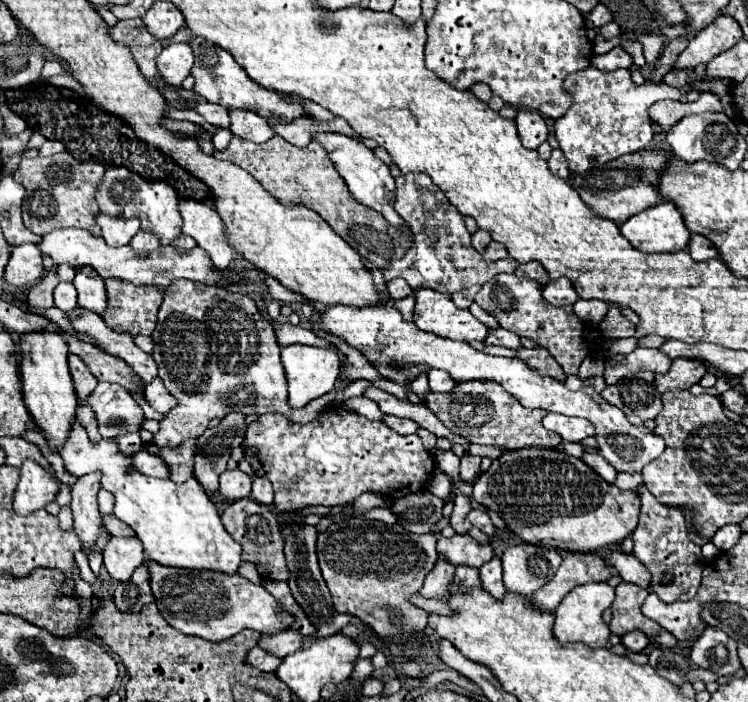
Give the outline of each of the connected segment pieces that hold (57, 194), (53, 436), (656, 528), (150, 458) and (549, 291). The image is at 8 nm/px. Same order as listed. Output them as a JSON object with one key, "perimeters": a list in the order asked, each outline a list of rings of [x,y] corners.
{"perimeters":[[[[68,152],[54,154],[50,158],[32,158],[22,160],[14,172],[14,180],[26,188],[22,202],[24,226],[34,234],[48,234],[56,228],[76,226],[88,230],[94,236],[100,236],[100,226],[96,224],[96,214],[100,214],[96,204],[96,190],[104,178],[106,168],[98,162],[78,162]]],[[[44,330],[38,334],[24,334],[20,340],[22,348],[22,396],[24,404],[34,420],[34,424],[44,432],[44,438],[52,452],[58,452],[74,424],[74,414],[78,408],[78,398],[74,392],[74,382],[68,372],[68,346],[62,336],[54,330]]],[[[644,490],[640,496],[642,496],[640,522],[632,532],[632,540],[634,540],[634,556],[652,574],[648,590],[654,592],[662,602],[690,600],[700,586],[704,568],[704,556],[700,552],[700,546],[690,542],[686,520],[680,508],[660,504],[648,490]]],[[[146,450],[136,452],[132,458],[132,470],[138,470],[146,476],[156,476],[156,478],[168,478],[168,466],[154,454],[148,454]]],[[[560,278],[560,280],[548,282],[546,286],[542,286],[542,296],[552,306],[568,306],[578,300],[578,294],[576,294],[572,282],[568,282],[568,278]]]]}

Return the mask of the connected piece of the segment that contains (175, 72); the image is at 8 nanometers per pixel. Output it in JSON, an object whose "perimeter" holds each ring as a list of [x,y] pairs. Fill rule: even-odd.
{"perimeter":[[[170,44],[158,56],[158,72],[170,86],[180,86],[194,64],[190,44]]]}

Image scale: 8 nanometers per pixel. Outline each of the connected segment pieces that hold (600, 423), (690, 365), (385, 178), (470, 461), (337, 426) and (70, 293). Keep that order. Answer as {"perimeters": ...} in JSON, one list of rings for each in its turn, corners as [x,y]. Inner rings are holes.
{"perimeters":[[[[378,304],[378,306],[370,306],[370,308],[352,308],[352,306],[328,306],[324,312],[312,312],[310,316],[310,324],[316,326],[332,336],[338,336],[342,340],[346,340],[348,346],[360,350],[366,360],[380,372],[382,378],[398,382],[398,384],[408,384],[412,382],[418,374],[428,372],[432,368],[438,370],[446,370],[454,382],[468,382],[468,380],[494,380],[498,384],[504,386],[506,392],[510,392],[512,396],[516,396],[520,400],[522,406],[526,408],[544,408],[544,410],[554,410],[566,416],[580,416],[580,418],[588,418],[594,428],[596,428],[596,442],[598,442],[598,450],[600,454],[616,468],[616,472],[642,472],[642,468],[652,462],[654,458],[658,458],[664,452],[664,440],[660,436],[656,436],[652,430],[648,430],[646,426],[634,426],[626,420],[626,416],[616,410],[616,406],[612,406],[610,402],[604,402],[604,398],[592,388],[592,386],[584,386],[578,392],[568,390],[560,380],[550,378],[550,376],[542,376],[540,372],[536,372],[534,368],[530,368],[528,364],[524,364],[520,358],[504,358],[504,356],[492,356],[492,354],[484,354],[478,352],[476,348],[472,348],[468,342],[456,342],[456,340],[446,340],[440,338],[438,334],[430,334],[430,332],[422,332],[418,330],[418,326],[412,320],[404,320],[402,314],[394,308],[394,306],[386,306],[386,304]]],[[[676,358],[672,360],[672,366],[666,374],[656,374],[656,388],[660,392],[668,390],[686,390],[692,384],[700,382],[700,378],[706,374],[706,364],[700,360],[688,360],[688,358]]],[[[334,132],[316,134],[314,140],[320,142],[330,152],[330,158],[332,158],[338,174],[348,184],[350,194],[354,196],[356,202],[374,208],[376,212],[380,212],[388,220],[388,224],[392,224],[398,230],[404,230],[406,234],[412,234],[410,228],[408,228],[408,224],[404,222],[404,218],[400,218],[396,214],[396,210],[394,210],[394,178],[392,178],[388,166],[382,160],[378,160],[370,148],[366,148],[362,142],[358,142],[358,140],[350,138],[350,136],[334,134]]],[[[464,454],[460,460],[460,477],[465,481],[474,480],[480,474],[480,460],[480,456]]],[[[324,410],[308,424],[294,424],[280,414],[262,414],[254,420],[244,438],[244,454],[258,476],[270,478],[274,486],[274,506],[278,510],[296,510],[302,506],[342,506],[362,492],[376,492],[382,496],[400,490],[418,492],[430,480],[436,464],[432,454],[422,446],[418,434],[400,436],[384,422],[372,422],[348,410]]],[[[60,282],[60,284],[56,286],[56,292],[54,292],[54,304],[56,304],[60,310],[64,310],[64,312],[76,308],[78,304],[76,304],[76,288],[74,288],[74,284],[70,284],[70,282]]]]}

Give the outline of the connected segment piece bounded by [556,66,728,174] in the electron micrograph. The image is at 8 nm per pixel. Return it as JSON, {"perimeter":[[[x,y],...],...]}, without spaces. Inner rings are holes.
{"perimeter":[[[594,66],[570,74],[564,82],[564,88],[574,96],[572,108],[556,120],[556,140],[560,144],[560,150],[566,156],[568,168],[572,174],[586,172],[590,168],[602,166],[610,160],[616,160],[618,156],[624,156],[628,152],[638,152],[644,150],[654,132],[652,132],[652,122],[648,116],[648,108],[656,100],[678,100],[682,94],[688,90],[700,90],[700,92],[714,92],[714,94],[726,94],[728,88],[722,84],[722,80],[704,84],[702,80],[692,84],[690,88],[670,88],[668,84],[652,84],[646,82],[642,86],[636,86],[630,80],[630,70],[616,70],[616,72],[600,72]]]}

